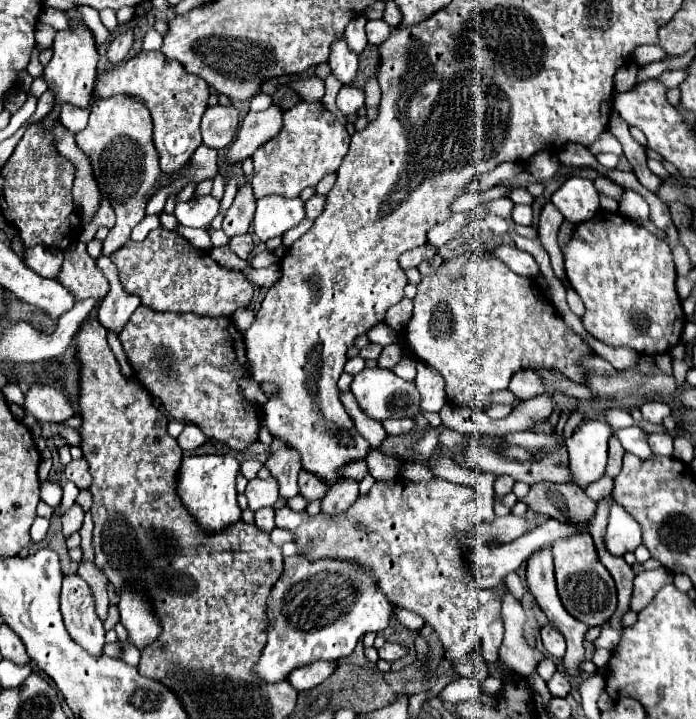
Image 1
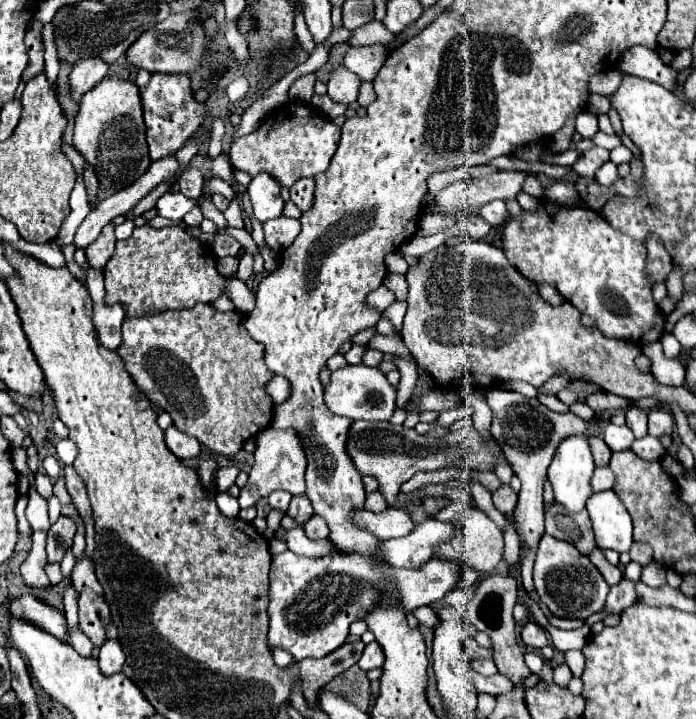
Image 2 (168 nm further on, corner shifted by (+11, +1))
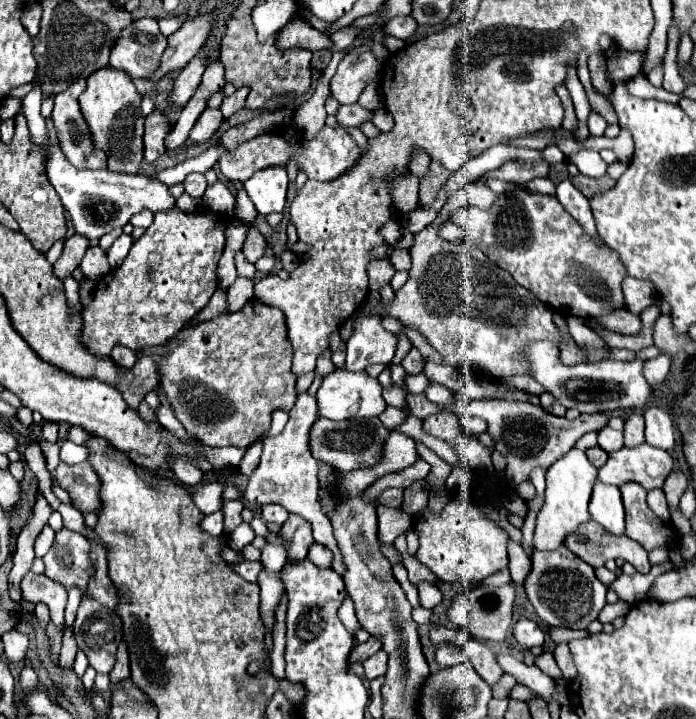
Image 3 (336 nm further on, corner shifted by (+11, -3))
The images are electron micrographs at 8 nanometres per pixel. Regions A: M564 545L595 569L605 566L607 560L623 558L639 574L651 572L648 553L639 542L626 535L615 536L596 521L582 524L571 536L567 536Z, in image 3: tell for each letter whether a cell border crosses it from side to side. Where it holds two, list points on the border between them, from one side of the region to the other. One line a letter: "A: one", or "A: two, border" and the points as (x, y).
A: one

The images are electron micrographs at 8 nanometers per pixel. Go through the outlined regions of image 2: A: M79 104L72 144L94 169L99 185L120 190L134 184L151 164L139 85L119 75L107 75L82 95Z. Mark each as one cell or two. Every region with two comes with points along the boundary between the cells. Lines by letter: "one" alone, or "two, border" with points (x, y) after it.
A: one

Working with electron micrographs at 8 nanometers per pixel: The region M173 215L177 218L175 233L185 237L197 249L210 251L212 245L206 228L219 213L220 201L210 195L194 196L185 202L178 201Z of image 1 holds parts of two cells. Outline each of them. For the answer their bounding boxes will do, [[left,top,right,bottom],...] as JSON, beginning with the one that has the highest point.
[[173,195,220,228],[175,224,214,251]]

